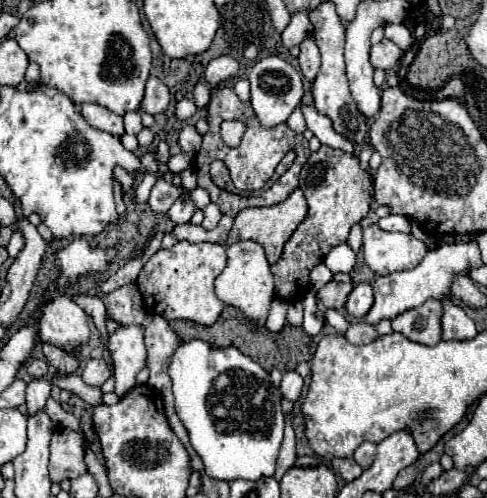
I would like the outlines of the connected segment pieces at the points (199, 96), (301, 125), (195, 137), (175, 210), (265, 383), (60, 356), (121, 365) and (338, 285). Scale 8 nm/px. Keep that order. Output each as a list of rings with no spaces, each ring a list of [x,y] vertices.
[[[197,82],[195,88],[193,88],[193,100],[195,100],[195,104],[197,104],[199,108],[205,108],[205,106],[209,104],[209,98],[211,98],[211,90],[209,90],[209,86]]]
[[[297,106],[297,108],[293,110],[293,114],[287,118],[287,126],[289,126],[291,130],[295,130],[295,132],[305,132],[305,130],[307,130],[305,118],[303,118],[303,112],[301,112],[299,106]]]
[[[191,126],[183,128],[181,134],[179,134],[179,146],[187,154],[197,154],[197,150],[201,146],[201,134],[195,128],[191,128]]]
[[[177,200],[171,208],[169,208],[169,218],[175,224],[185,224],[191,220],[191,214],[195,212],[195,204],[191,200]]]
[[[191,340],[179,344],[173,354],[171,368],[175,410],[179,420],[189,432],[191,446],[201,456],[205,472],[211,478],[219,480],[259,480],[263,476],[273,476],[279,446],[283,440],[283,410],[281,410],[281,392],[273,386],[269,374],[253,362],[249,356],[241,354],[237,348],[213,348],[203,340]]]
[[[43,344],[43,354],[45,354],[47,362],[49,362],[53,368],[59,370],[61,376],[67,376],[67,374],[75,372],[77,366],[79,366],[79,362],[77,362],[77,358],[75,358],[73,354],[67,354],[67,352],[59,350],[57,346]]]
[[[119,326],[109,336],[109,352],[113,358],[115,394],[123,396],[135,386],[135,376],[147,362],[147,350],[143,344],[143,326]]]
[[[329,282],[325,284],[321,290],[317,290],[315,298],[319,302],[323,302],[327,308],[333,308],[333,310],[343,310],[345,306],[345,300],[347,300],[347,294],[353,290],[353,284],[345,284],[345,282]]]

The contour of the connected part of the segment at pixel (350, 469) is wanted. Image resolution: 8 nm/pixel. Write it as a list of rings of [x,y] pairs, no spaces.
[[[333,458],[333,460],[331,460],[331,466],[333,466],[333,470],[337,470],[347,482],[359,478],[359,474],[361,474],[361,466],[359,466],[353,458]]]

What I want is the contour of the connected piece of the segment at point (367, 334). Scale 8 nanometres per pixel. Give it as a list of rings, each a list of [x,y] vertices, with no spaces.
[[[355,322],[349,326],[345,338],[351,342],[351,344],[369,344],[373,340],[379,338],[377,330],[373,326],[367,326],[365,322]]]

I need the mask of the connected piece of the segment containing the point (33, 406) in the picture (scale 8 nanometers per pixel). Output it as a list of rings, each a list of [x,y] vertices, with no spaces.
[[[37,378],[31,380],[27,386],[27,414],[35,414],[35,410],[41,410],[45,402],[51,396],[51,378]]]

